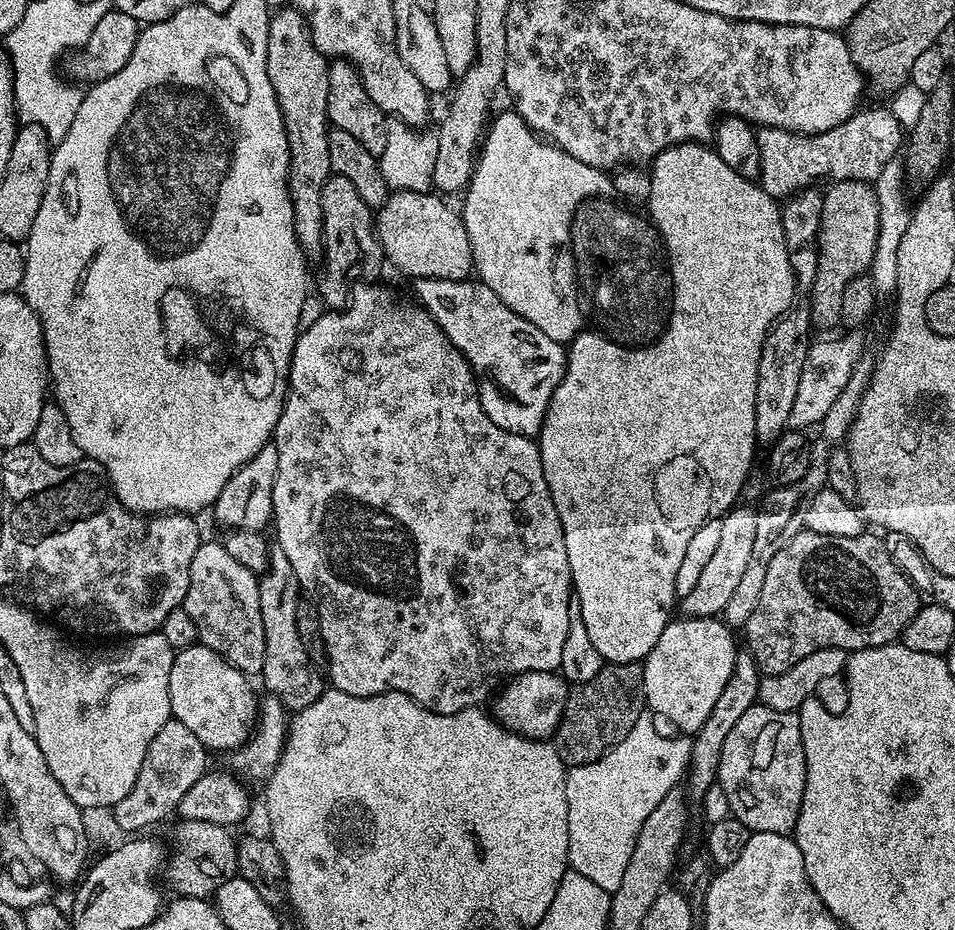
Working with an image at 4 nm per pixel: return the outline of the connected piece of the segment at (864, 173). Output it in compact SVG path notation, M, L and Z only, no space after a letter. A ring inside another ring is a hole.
M887 107L866 108L853 112L846 122L813 136L806 136L803 132L788 132L784 128L761 127L755 133L759 156L758 183L760 187L767 190L773 198L787 198L796 195L797 192L811 189L815 185L812 184L815 180L828 180L827 182L876 181L882 174L883 168L897 155L895 154L896 147L901 147L902 140L900 142L899 138L892 132L884 132L884 119L888 120L890 116Z

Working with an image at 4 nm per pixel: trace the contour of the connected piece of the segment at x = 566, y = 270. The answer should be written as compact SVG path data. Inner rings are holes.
M515 110L507 111L502 113L496 121L493 119L487 125L486 135L482 140L482 149L478 154L476 170L473 172L472 180L468 183L467 189L462 196L462 199L464 199L462 215L466 226L466 234L470 238L470 246L472 247L474 272L486 286L490 286L490 290L494 290L494 294L500 301L506 306L510 306L510 310L514 310L514 314L526 318L526 322L530 322L538 330L542 330L542 334L546 334L546 338L567 345L582 331L580 297L576 286L576 266L572 262L572 239L570 238L573 209L578 206L578 202L582 202L582 198L586 194L611 197L614 192L613 177L603 168L586 166L586 162L578 162L578 158L570 158L570 154L566 154L561 148L557 148L555 144L537 136L536 132Z

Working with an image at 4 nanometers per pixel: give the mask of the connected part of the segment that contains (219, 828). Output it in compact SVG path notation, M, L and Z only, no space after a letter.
M181 819L176 828L176 849L171 849L163 869L163 879L168 879L168 884L173 888L176 896L193 896L199 900L208 900L215 897L216 892L227 880L237 875L236 845L237 837L232 837L229 829L220 824L206 821L190 821Z

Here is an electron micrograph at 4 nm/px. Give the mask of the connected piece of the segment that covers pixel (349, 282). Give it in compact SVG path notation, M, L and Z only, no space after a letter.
M331 175L322 186L322 234L324 235L324 255L322 265L324 269L320 272L320 296L324 299L324 308L328 310L339 310L347 305L353 288L361 282L372 282L377 279L383 268L386 268L384 251L380 240L376 237L376 226L374 223L374 212L362 202L358 190L347 178L338 175Z

